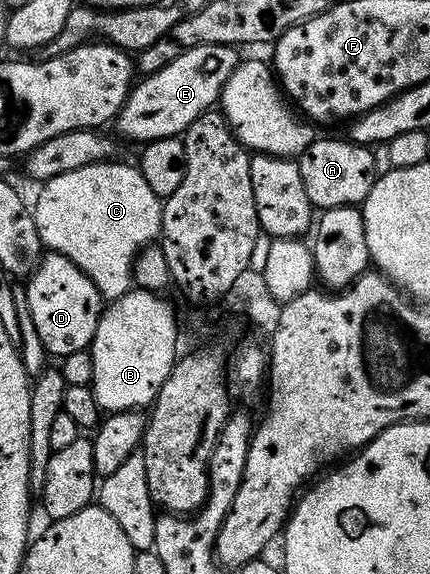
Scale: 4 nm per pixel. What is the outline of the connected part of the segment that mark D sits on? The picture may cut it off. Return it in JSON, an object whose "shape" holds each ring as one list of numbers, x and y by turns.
{"shape":[[47,251,30,273,24,287,36,334,40,334,40,342,44,342,47,354,61,358,76,354,76,350,89,349,102,317,104,301,92,278,88,278,88,274,84,274,76,262,58,252]]}

